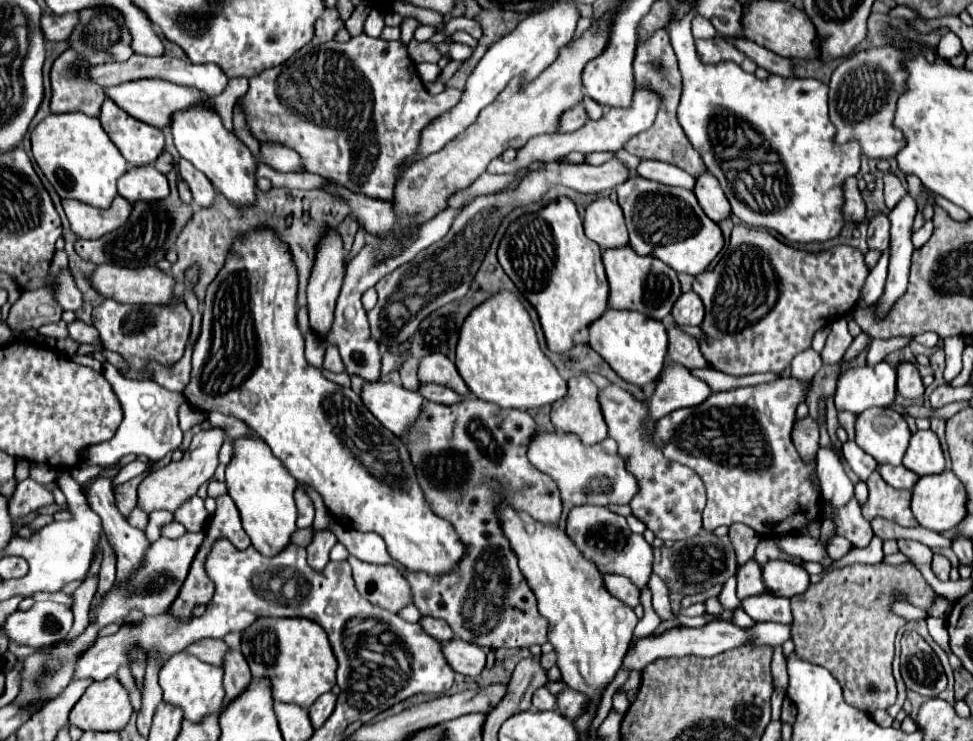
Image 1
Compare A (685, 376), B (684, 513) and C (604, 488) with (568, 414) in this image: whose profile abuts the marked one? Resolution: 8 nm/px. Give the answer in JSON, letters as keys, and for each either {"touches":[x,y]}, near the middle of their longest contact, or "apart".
{"A":"apart","B":{"touches":[602,414]},"C":{"touches":[580,439]}}

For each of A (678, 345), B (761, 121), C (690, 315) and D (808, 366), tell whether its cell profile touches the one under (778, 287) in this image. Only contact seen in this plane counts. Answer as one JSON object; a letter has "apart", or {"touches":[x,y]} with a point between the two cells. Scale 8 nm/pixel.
{"A":{"touches":[703,354]},"B":{"touches":[755,226]},"C":{"touches":[703,305]},"D":{"touches":[798,353]}}

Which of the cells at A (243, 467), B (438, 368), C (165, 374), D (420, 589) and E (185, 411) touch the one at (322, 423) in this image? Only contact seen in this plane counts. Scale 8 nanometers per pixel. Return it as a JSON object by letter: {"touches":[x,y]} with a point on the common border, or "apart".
{"A":{"touches":[276,457]},"B":"apart","C":{"touches":[190,369]},"D":{"touches":[435,513]},"E":{"touches":[196,408]}}

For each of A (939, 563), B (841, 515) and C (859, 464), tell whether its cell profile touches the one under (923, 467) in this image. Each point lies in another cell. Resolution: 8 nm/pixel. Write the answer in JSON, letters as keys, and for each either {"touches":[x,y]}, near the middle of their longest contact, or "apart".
{"A":"apart","B":"apart","C":"apart"}

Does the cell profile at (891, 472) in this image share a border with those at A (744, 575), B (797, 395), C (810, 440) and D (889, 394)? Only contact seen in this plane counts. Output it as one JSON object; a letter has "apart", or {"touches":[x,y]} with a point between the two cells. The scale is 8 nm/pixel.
{"A":"apart","B":"apart","C":"apart","D":"apart"}

